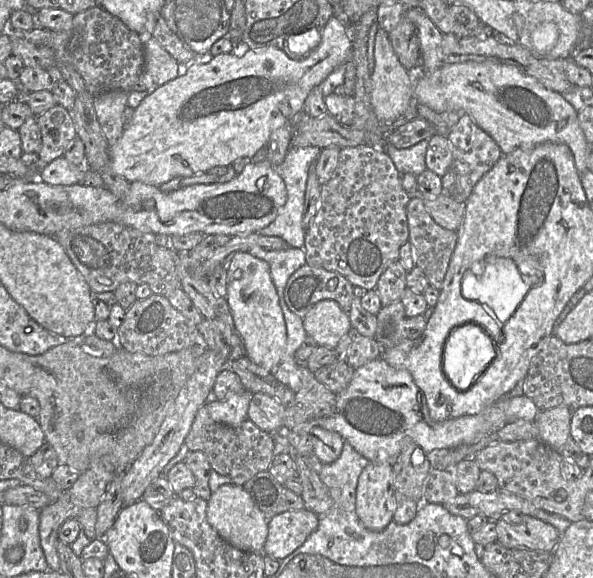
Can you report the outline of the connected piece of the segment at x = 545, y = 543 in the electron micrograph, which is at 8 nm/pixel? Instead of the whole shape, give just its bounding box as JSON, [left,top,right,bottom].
[496,512,561,552]

